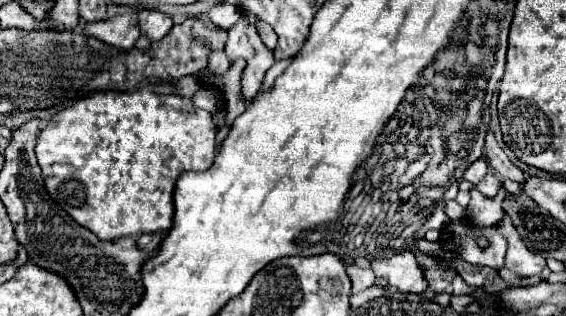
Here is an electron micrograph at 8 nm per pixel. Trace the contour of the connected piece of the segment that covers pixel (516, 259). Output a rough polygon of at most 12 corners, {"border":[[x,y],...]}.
{"border":[[504,219],[494,227],[508,239],[506,269],[520,277],[542,273],[546,259],[528,247],[516,225]]}

